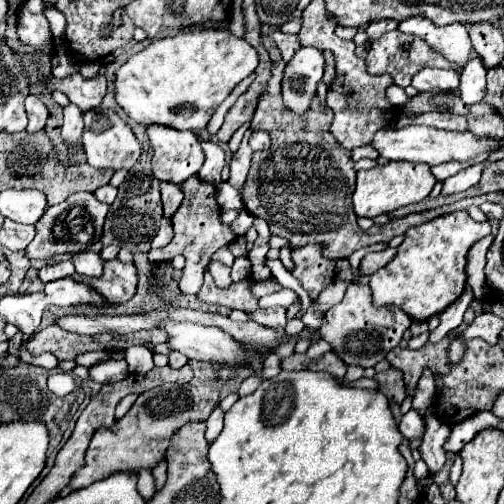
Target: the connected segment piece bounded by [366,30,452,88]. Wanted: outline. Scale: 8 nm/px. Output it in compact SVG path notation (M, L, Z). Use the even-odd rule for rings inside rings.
M392 30L392 32L386 32L384 36L380 36L378 40L374 40L370 44L366 66L368 66L368 72L372 72L372 74L390 74L394 84L406 88L410 86L413 76L426 66L430 66L430 68L452 68L452 62L448 62L442 54L434 52L420 38L404 34L400 30ZM404 46L408 46L408 50L404 50Z

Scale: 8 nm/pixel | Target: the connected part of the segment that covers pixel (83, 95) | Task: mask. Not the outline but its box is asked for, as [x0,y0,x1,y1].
[44,70,106,112]

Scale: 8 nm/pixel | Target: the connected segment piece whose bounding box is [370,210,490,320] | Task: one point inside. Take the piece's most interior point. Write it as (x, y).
(427, 274)

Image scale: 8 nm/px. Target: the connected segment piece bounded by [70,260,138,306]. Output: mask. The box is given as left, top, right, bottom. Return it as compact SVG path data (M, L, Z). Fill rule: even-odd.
M120 260L104 262L104 272L98 278L80 276L78 272L74 272L70 278L88 284L88 288L96 288L96 292L100 292L100 296L104 296L104 300L108 300L108 304L112 306L128 302L134 296L138 282L136 266L124 264Z

